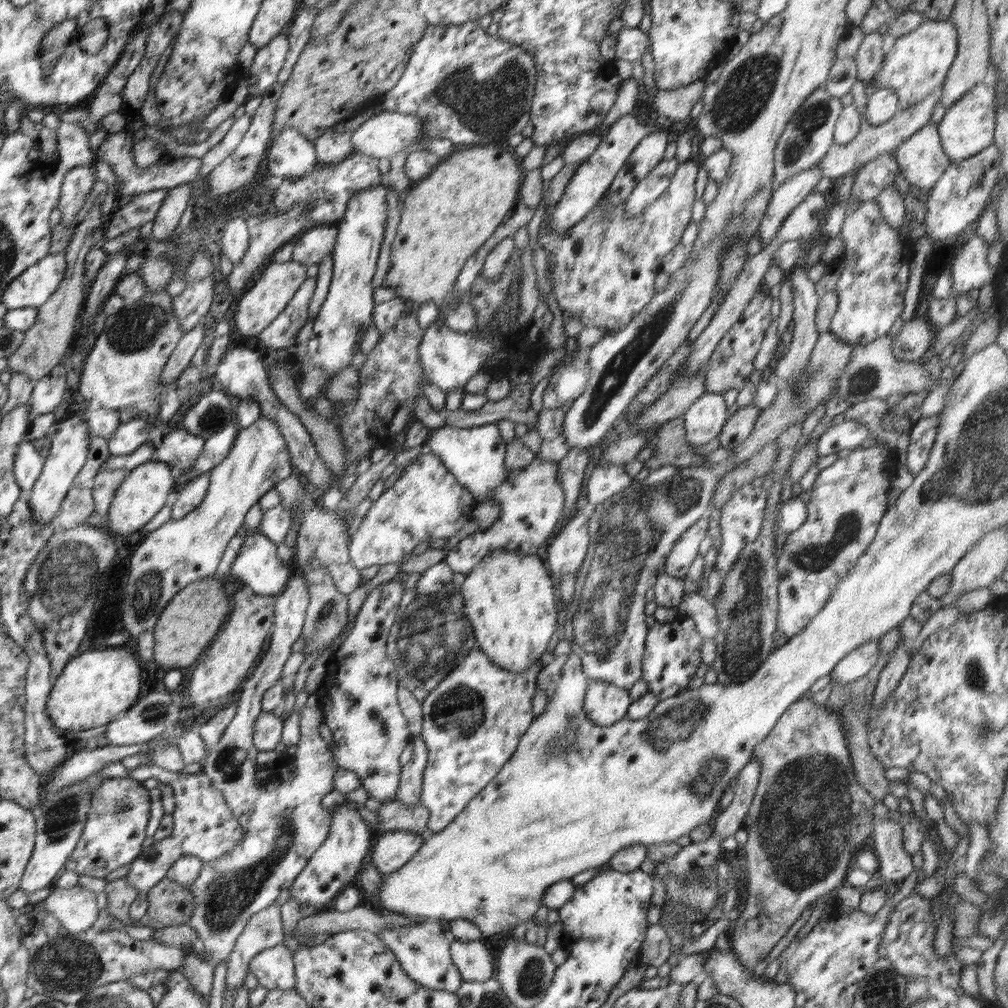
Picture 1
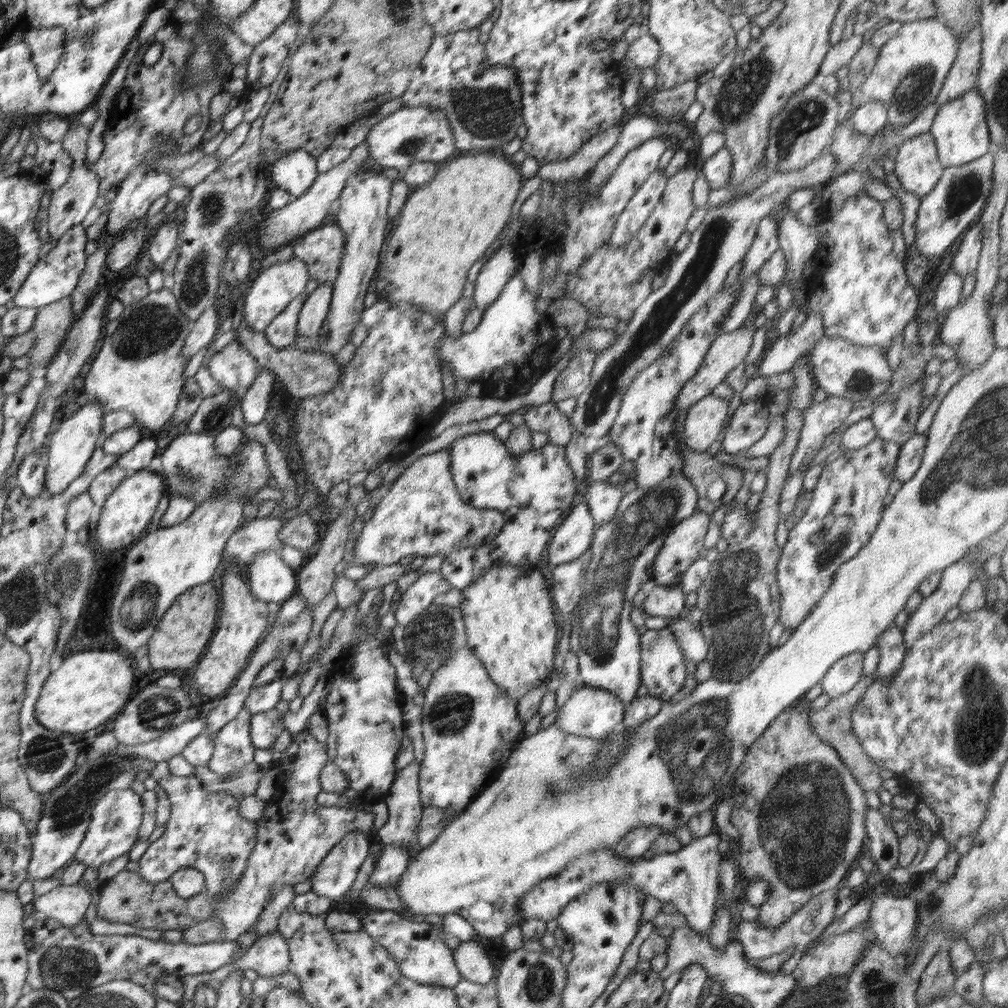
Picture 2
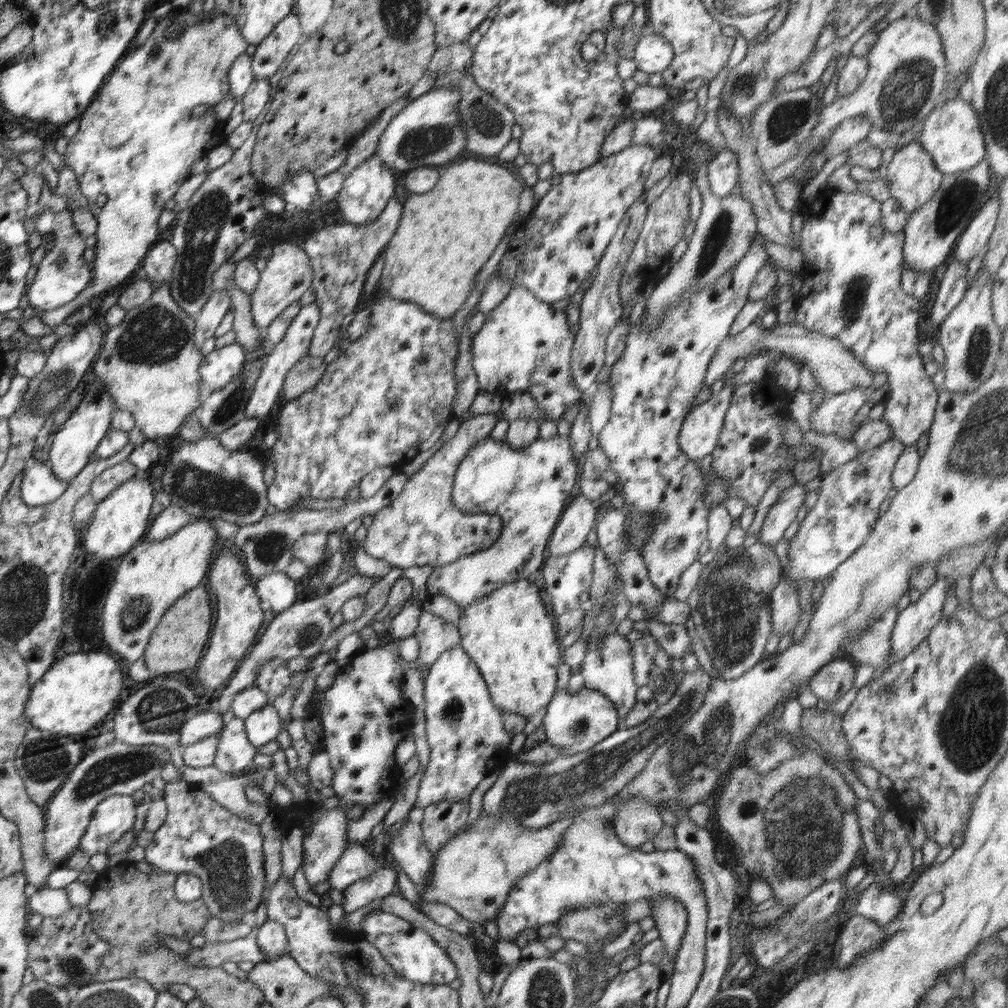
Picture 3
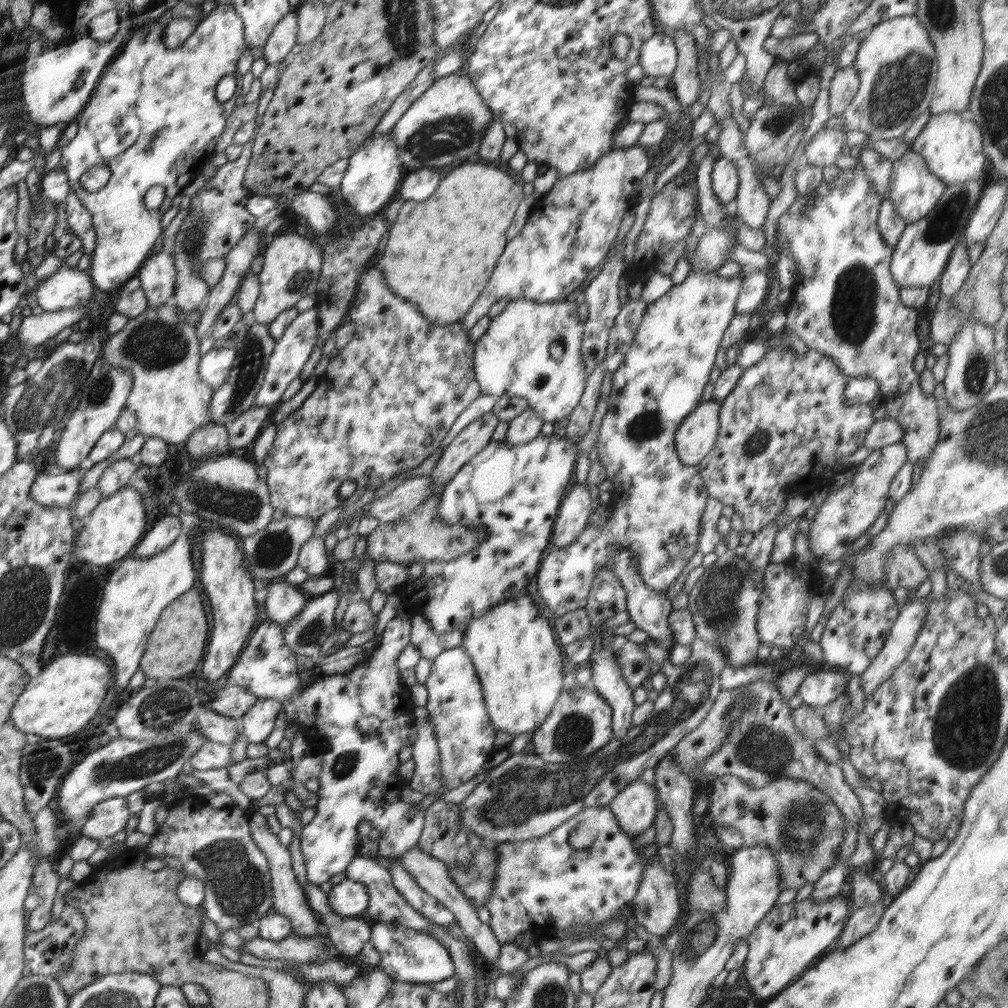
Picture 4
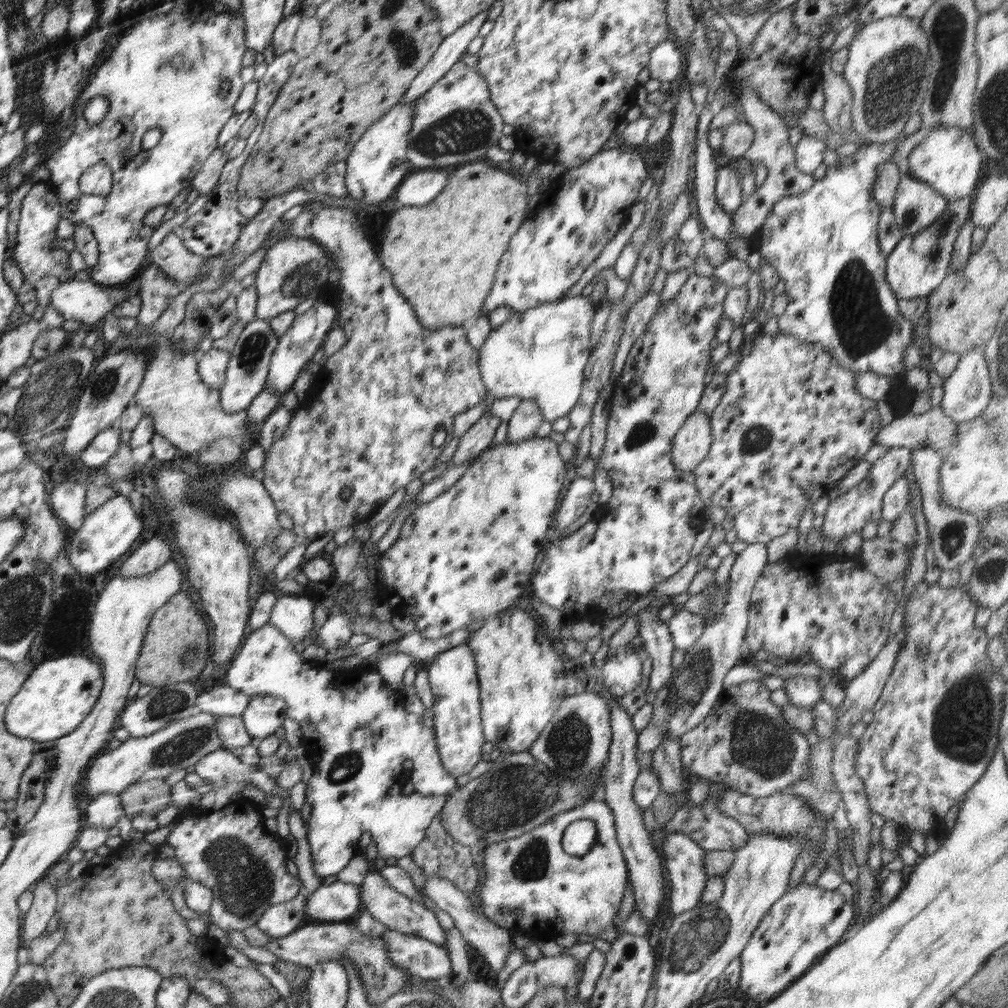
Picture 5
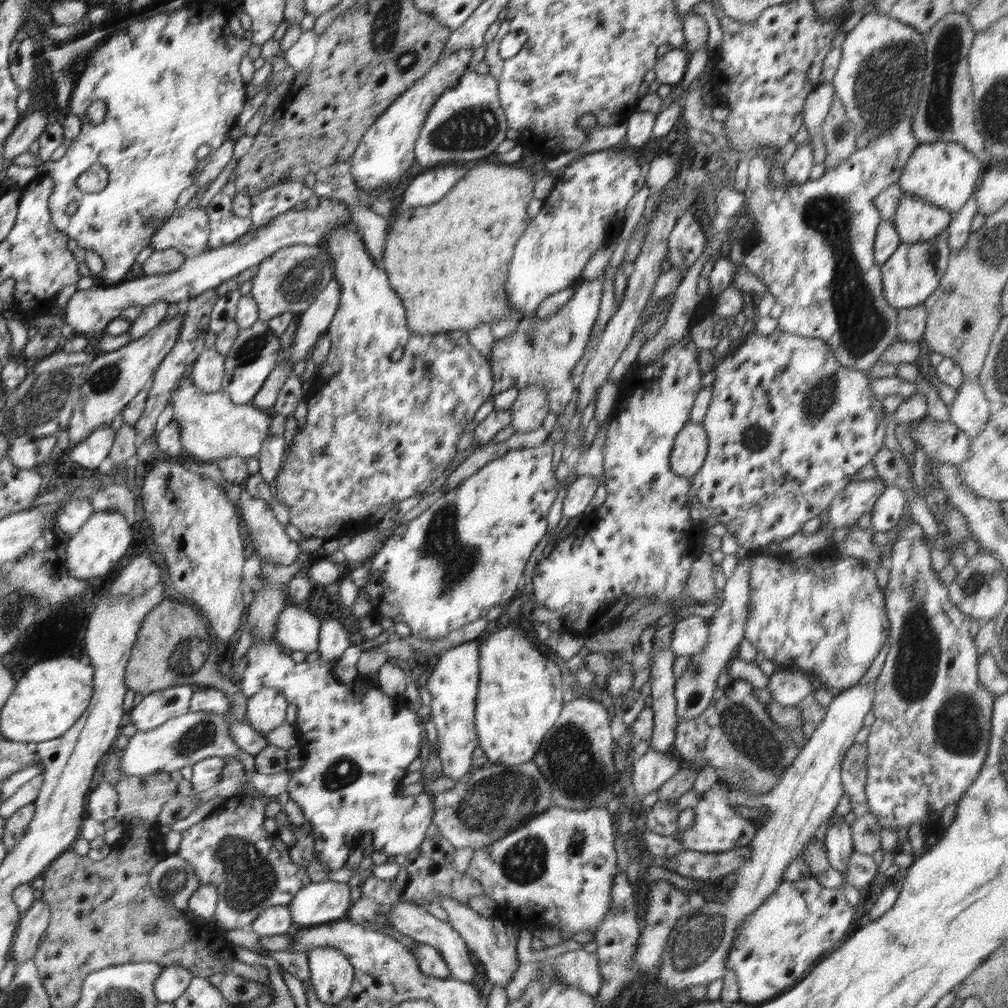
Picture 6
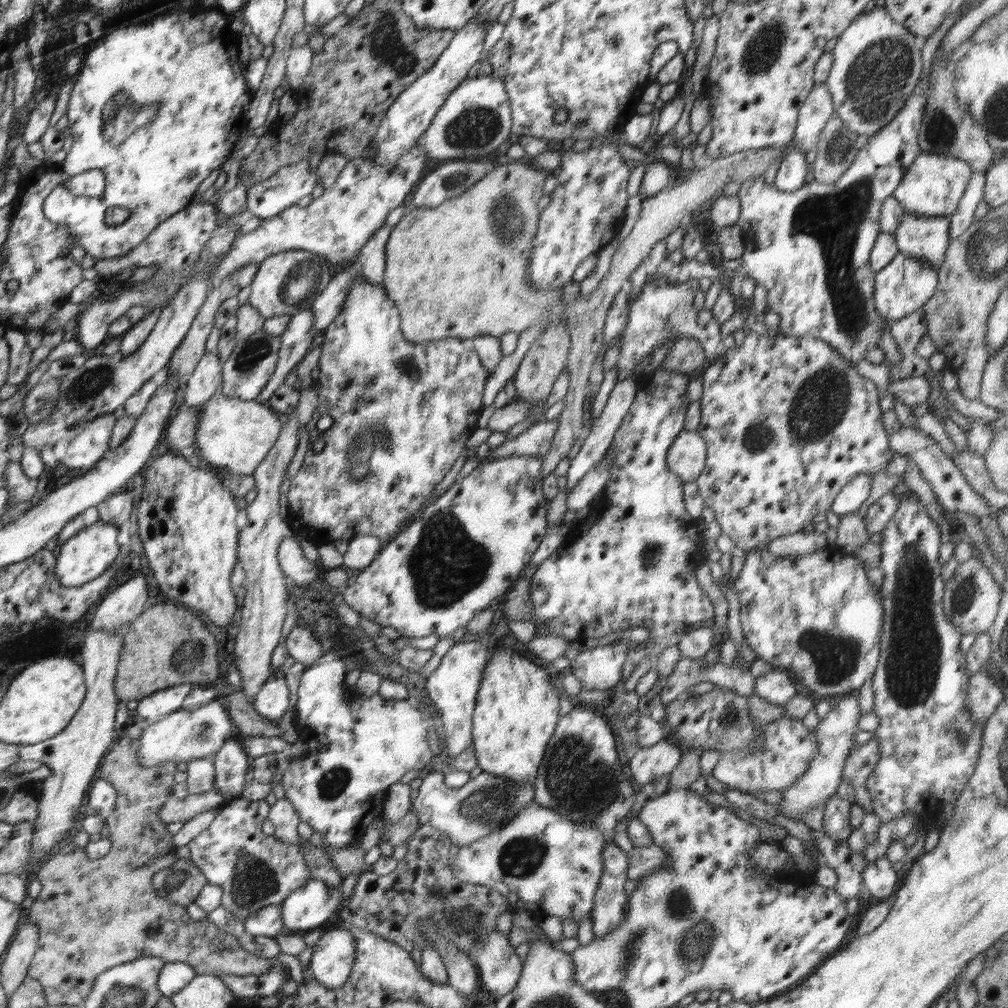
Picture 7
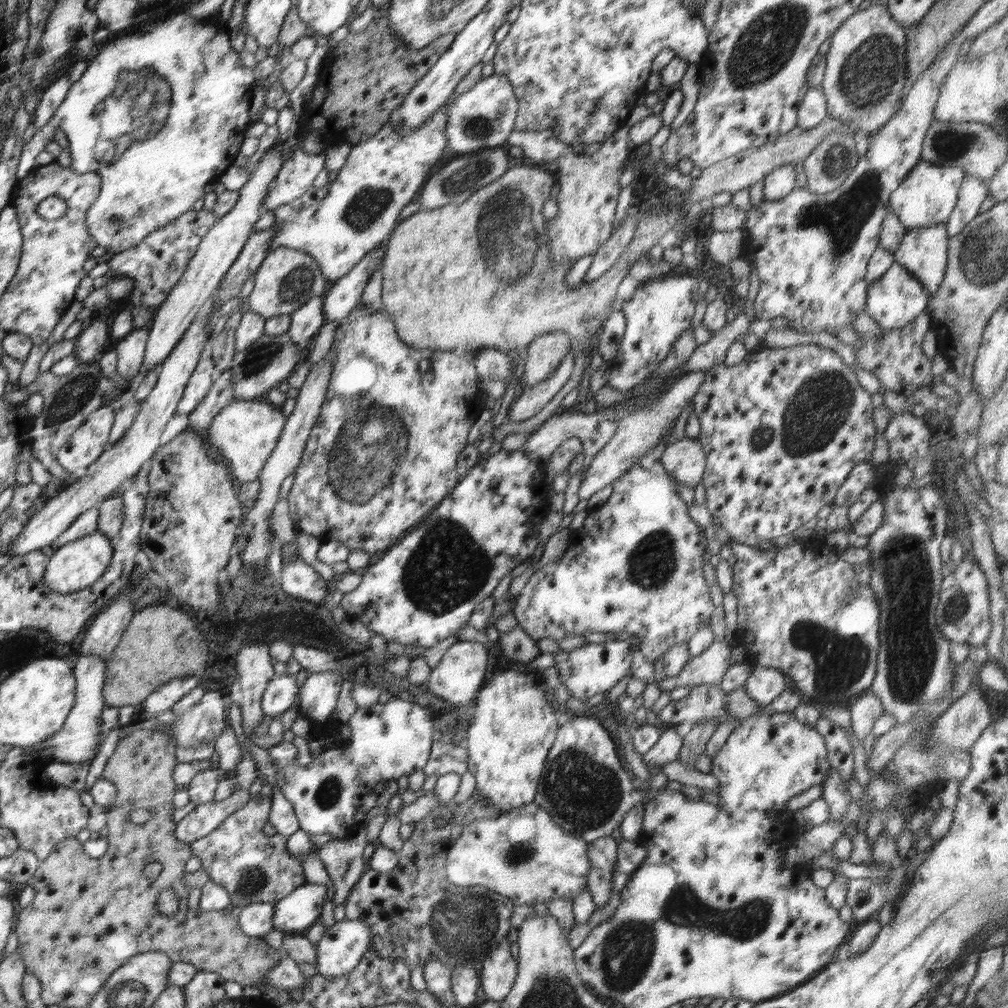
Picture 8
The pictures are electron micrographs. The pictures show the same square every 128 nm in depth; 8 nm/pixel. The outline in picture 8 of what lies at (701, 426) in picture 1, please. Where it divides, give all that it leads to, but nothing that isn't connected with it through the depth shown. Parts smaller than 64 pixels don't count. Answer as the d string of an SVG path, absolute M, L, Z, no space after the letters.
M686 437L664 449L661 463L678 484L695 487L704 476L706 453L697 439Z

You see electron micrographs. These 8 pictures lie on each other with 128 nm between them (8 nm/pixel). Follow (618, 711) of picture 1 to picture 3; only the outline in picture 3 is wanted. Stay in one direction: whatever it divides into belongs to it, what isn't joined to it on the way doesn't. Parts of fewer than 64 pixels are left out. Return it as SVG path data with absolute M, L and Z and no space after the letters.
M582 687L572 694L567 689L559 689L547 704L542 726L545 740L560 748L561 754L566 757L586 752L608 738L619 728L619 718L614 703L594 688Z

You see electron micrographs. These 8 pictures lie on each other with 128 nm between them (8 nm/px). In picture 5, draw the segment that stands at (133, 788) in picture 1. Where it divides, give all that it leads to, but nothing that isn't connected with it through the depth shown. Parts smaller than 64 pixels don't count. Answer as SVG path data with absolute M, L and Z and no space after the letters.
M102 793L86 803L86 820L89 827L108 829L122 816L123 804L116 793Z

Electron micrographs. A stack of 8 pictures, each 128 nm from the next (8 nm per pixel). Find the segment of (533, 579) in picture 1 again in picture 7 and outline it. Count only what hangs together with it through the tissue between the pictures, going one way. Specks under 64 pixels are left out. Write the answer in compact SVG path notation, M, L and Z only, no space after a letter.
M497 648L493 653L488 658L489 662L486 663L477 692L471 746L475 750L475 759L480 770L495 774L503 782L513 780L519 786L531 786L536 782L548 741L552 738L561 717L561 687L551 681L554 674L545 663L543 666L536 666L534 662L530 662L524 656L519 656L512 649Z

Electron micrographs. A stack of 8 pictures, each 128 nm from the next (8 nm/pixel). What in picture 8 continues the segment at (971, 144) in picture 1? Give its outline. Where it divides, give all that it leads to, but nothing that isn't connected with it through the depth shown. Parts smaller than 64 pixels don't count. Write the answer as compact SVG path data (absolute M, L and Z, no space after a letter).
M920 160L892 192L888 207L898 216L907 231L945 223L958 202L959 190L965 178L964 171L958 166L940 166Z

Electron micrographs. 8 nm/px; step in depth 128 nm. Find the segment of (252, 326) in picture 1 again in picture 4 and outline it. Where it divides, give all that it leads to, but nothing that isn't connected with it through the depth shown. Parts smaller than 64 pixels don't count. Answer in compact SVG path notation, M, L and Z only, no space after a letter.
M281 232L265 245L262 253L264 264L261 272L257 275L260 290L253 313L256 323L270 325L276 316L288 308L294 307L302 297L300 292L288 292L290 278L294 278L300 270L321 270L323 250L317 241L312 242L297 233Z

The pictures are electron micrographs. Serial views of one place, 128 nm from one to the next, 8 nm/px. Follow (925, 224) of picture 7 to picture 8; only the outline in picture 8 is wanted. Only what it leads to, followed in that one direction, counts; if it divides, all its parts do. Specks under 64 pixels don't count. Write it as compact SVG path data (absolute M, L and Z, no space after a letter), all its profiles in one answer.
M943 222L928 228L908 230L896 252L893 252L895 262L901 264L909 274L915 276L925 286L930 299L943 283L945 268L947 267L948 245L947 226Z

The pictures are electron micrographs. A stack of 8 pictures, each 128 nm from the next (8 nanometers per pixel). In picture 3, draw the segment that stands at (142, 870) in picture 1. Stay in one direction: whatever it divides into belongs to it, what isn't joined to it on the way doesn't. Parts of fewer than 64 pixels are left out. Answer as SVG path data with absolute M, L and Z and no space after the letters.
M188 781L166 784L163 799L167 804L167 818L154 832L152 842L145 847L145 859L153 866L153 872L195 874L202 881L201 899L212 917L228 922L249 921L262 902L265 883L263 840L259 825L231 814L207 792L194 788Z

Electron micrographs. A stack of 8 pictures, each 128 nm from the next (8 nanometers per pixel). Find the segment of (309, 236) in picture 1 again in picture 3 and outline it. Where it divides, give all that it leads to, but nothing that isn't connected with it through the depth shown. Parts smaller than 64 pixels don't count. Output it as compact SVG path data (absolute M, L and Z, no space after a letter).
M392 197L380 213L380 216L369 225L344 223L324 227L313 233L300 246L310 259L313 279L311 288L316 292L315 303L320 308L319 324L314 332L310 356L325 356L336 346L342 320L353 310L359 308L363 298L363 288L368 270L383 251L403 216L403 204Z

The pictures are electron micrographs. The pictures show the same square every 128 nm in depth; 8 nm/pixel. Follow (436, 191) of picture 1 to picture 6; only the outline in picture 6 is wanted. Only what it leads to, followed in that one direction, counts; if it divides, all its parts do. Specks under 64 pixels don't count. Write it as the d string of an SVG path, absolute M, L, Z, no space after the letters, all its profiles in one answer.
M491 160L480 161L480 164L477 162L469 165L469 171L466 175L454 185L452 191L448 192L448 195L441 198L438 202L423 207L410 207L408 210L398 213L398 217L395 218L387 236L384 261L381 265L388 273L389 285L402 299L401 303L405 308L406 325L408 325L410 333L422 336L424 334L434 335L447 331L470 332L480 324L492 326L494 321L508 319L509 316L512 316L516 320L520 318L519 314L516 314L513 306L508 302L507 296L505 295L505 284L509 264L511 263L515 251L515 244L519 242L520 237L531 221L528 215L528 204L534 200L534 188L536 183L534 172L531 168L526 168L524 165L520 168L512 168L511 164L508 163L497 165Z

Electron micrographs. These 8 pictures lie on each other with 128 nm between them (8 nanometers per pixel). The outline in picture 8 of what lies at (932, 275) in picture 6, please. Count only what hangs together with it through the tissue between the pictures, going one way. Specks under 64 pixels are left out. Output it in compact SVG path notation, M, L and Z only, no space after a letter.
M897 262L882 275L880 280L868 287L865 313L880 324L882 329L900 329L912 322L922 311L926 310L930 296L925 286Z

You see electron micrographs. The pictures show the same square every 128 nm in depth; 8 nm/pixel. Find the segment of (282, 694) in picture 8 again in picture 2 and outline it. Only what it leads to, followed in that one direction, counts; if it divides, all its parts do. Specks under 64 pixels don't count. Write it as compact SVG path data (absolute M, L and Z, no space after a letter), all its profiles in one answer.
M274 707L272 710L252 715L250 719L250 744L256 748L269 749L284 730L283 716Z

